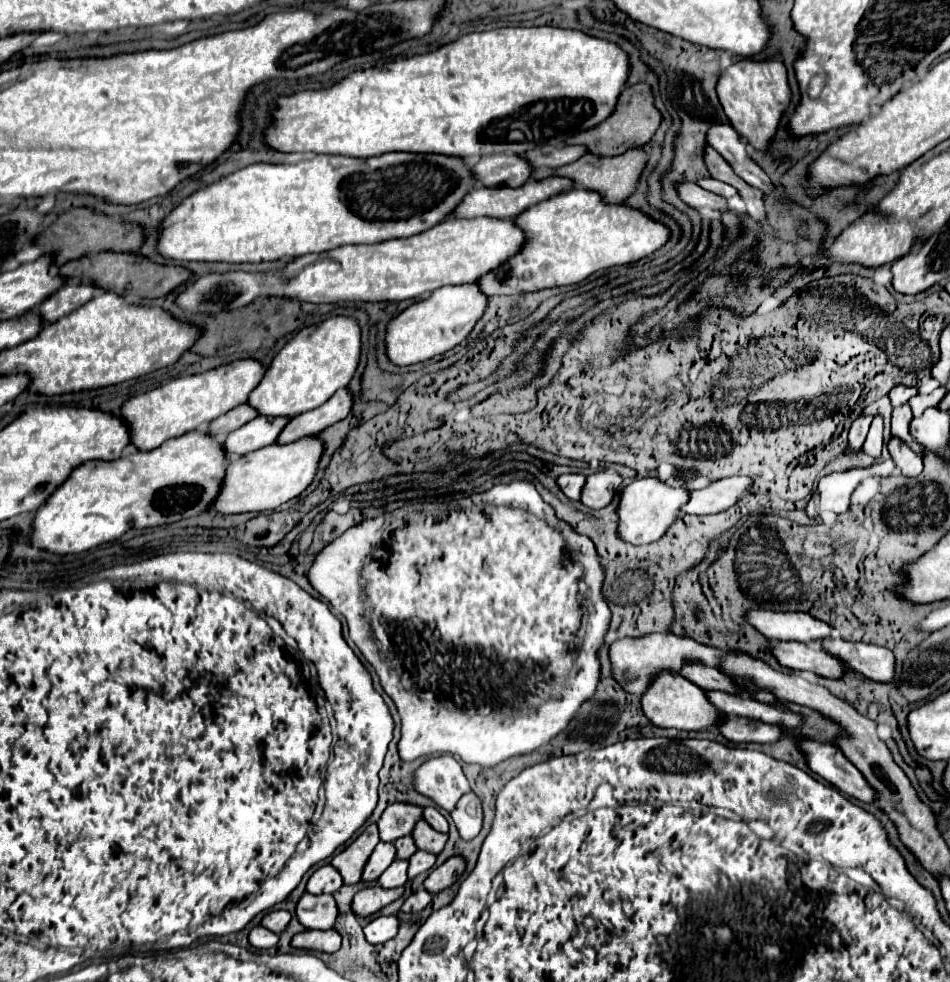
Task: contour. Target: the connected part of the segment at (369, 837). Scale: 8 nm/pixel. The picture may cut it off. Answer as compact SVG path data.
M370 824L344 852L332 858L332 866L342 874L344 884L356 884L362 880L364 864L368 862L368 856L372 856L378 842L378 826Z

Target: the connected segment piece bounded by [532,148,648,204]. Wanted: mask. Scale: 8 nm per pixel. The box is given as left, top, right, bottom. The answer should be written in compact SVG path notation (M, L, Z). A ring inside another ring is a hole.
M630 148L628 152L620 154L620 156L582 156L580 160L572 162L572 164L566 164L554 172L544 172L544 170L534 170L532 178L540 180L540 178L546 178L546 176L552 176L552 174L558 174L558 176L564 176L564 178L570 178L574 180L576 186L584 186L584 188L590 188L590 190L598 190L606 202L610 204L618 204L618 202L624 202L626 198L630 198L636 188L638 188L638 182L642 178L642 172L646 168L646 162L648 162L648 154L640 148Z

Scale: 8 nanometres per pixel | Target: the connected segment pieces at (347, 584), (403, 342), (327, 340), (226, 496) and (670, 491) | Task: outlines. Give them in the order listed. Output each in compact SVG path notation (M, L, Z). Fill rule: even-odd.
M530 480L496 484L487 492L464 498L464 506L460 504L460 508L442 504L438 510L422 510L422 506L408 502L394 512L386 512L376 518L364 518L360 524L348 528L342 536L326 544L316 554L308 570L308 580L316 592L328 598L328 602L336 610L340 610L340 614L344 614L352 642L376 670L384 692L394 700L402 720L402 738L398 742L398 752L404 762L414 762L422 756L438 757L450 754L468 764L496 766L512 756L534 752L536 748L550 744L558 734L568 730L574 714L598 690L598 650L604 644L604 634L610 628L612 616L602 593L604 569L596 556L596 546L592 546L592 540L578 534L566 522L554 518L554 510L542 500L535 483ZM488 495L497 495L497 504L474 504L476 496ZM504 646L512 652L512 656L504 658Z
M476 282L460 286L444 286L432 292L426 300L414 302L388 324L388 336L386 336L388 358L398 366L408 366L452 350L470 336L472 328L484 314L484 308L488 308L488 296L480 292L480 286Z
M330 316L320 324L302 328L272 360L266 370L266 376L250 394L248 404L258 410L262 416L298 416L308 410L314 410L328 402L338 388L346 388L352 376L356 374L360 362L360 324L352 316Z
M304 436L292 444L270 444L246 456L234 456L228 462L228 472L222 484L222 490L214 504L210 506L222 514L240 514L240 512L266 512L276 510L288 500L300 496L318 472L318 464L324 454L324 440L316 436Z
M654 476L630 482L620 492L620 506L618 506L618 516L620 516L618 534L620 534L620 538L630 544L650 544L650 542L660 540L664 536L664 532L678 518L680 508L688 502L688 496L690 496L690 492L686 486L682 486L682 484L672 486L672 484L666 484Z

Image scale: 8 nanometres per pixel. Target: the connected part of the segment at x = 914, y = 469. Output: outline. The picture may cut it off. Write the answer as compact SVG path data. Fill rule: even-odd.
M892 438L890 444L888 444L888 450L892 454L892 460L896 462L896 466L900 468L900 472L904 476L918 476L924 468L922 464L922 458L916 456L908 444L904 444L902 440L898 438Z

